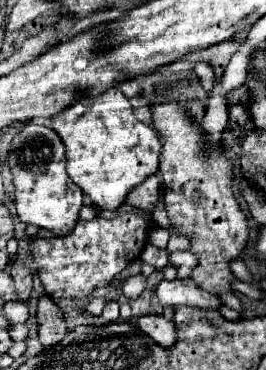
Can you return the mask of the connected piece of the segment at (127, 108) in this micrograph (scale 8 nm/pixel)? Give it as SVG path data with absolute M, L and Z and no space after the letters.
M109 88L97 98L79 98L53 118L53 130L65 144L69 178L101 210L117 210L141 180L159 172L157 132L135 118L131 100L117 88Z

